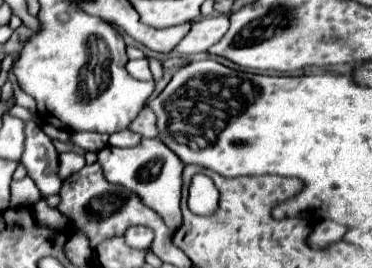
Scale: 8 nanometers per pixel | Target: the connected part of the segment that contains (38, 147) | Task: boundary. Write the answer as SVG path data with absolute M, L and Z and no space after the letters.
M26 123L26 145L20 163L28 169L28 177L36 183L42 197L58 193L62 179L58 179L58 151L40 125Z

